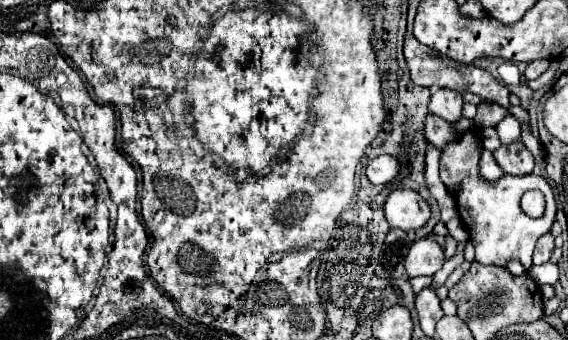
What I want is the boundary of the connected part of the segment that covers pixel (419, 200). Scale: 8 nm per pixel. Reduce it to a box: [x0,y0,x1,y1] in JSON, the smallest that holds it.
[384,188,430,230]

